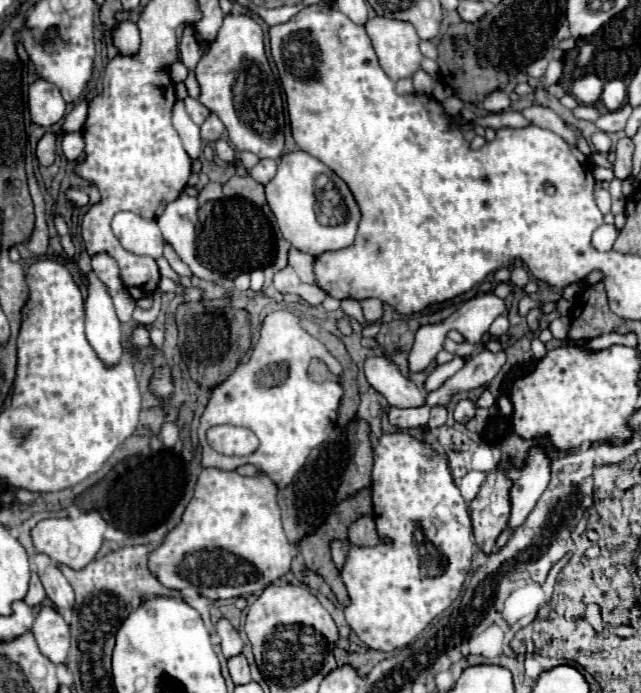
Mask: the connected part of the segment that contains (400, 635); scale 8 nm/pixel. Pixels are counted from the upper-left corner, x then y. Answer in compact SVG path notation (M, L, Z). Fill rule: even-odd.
M395 432L395 434L383 434L381 440L379 440L379 446L373 450L375 454L375 466L373 466L373 506L375 506L375 524L377 524L377 534L379 534L379 544L377 546L371 546L371 548L357 548L357 546L351 546L349 552L347 552L347 560L341 568L341 576L343 576L343 582L347 586L347 592L349 592L349 598L351 598L351 606L345 608L345 618L347 618L347 624L351 626L351 630L373 650L381 650L381 652L393 652L395 648L403 648L407 644L411 644L411 640L415 640L415 636L435 618L439 616L445 608L451 606L451 602L459 596L459 590L465 582L465 576L471 568L471 556L473 556L473 530L471 530L471 518L469 518L469 512L467 512L467 504L463 500L463 496L459 494L459 488L451 476L451 470L449 470L449 464L445 460L445 456L437 454L431 446L427 444L421 444L417 442L415 438L411 438L407 432ZM383 538L389 538L391 544L383 544L381 540Z

